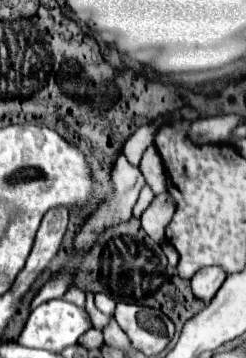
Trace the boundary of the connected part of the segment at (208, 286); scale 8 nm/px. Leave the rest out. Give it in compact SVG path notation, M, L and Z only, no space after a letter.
M208 266L198 270L192 276L192 290L198 298L202 298L204 302L208 302L210 298L214 298L214 294L218 292L218 288L222 286L222 282L226 280L226 272L220 266Z

